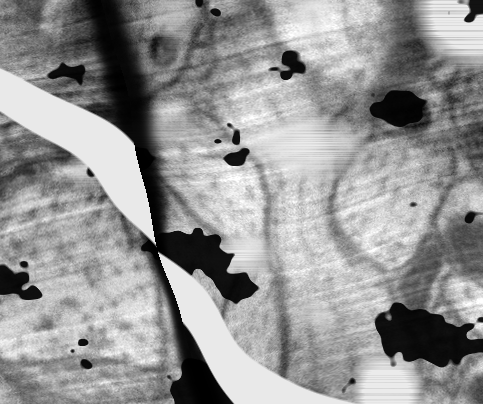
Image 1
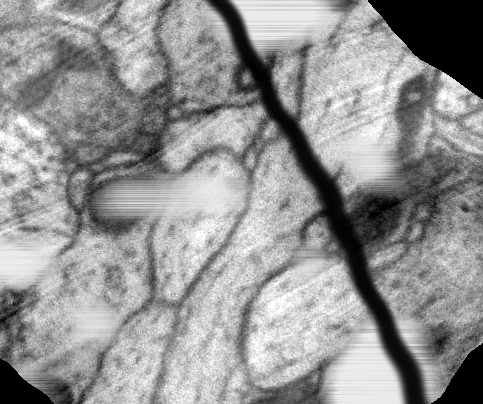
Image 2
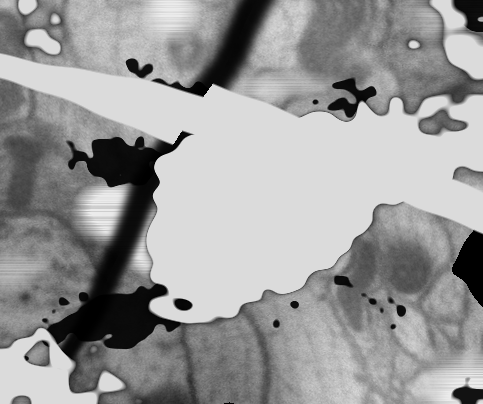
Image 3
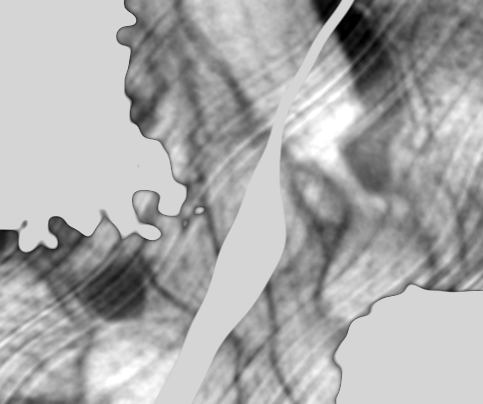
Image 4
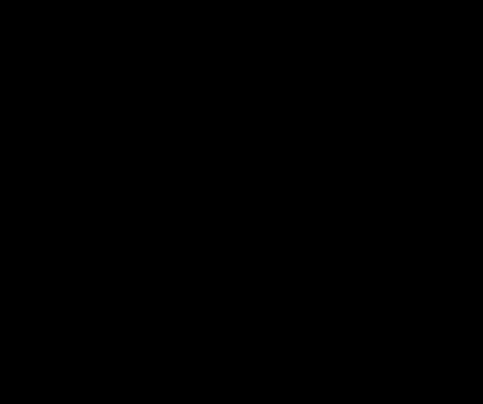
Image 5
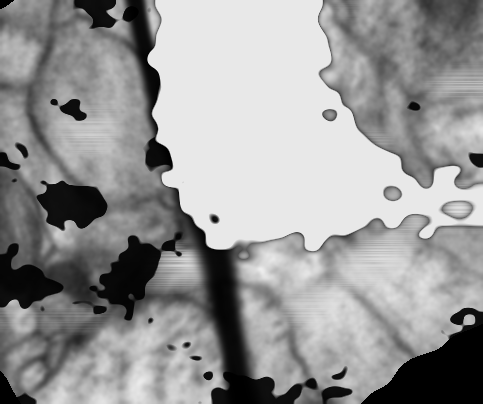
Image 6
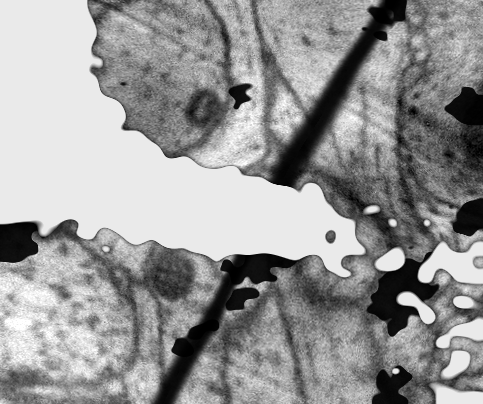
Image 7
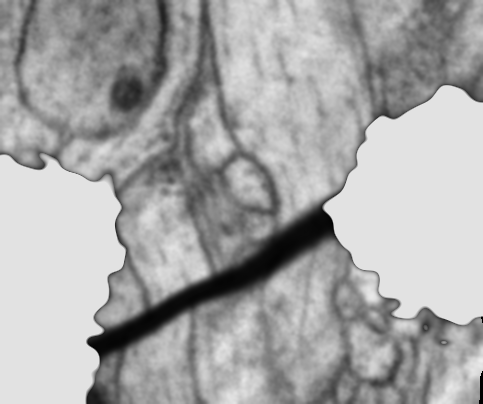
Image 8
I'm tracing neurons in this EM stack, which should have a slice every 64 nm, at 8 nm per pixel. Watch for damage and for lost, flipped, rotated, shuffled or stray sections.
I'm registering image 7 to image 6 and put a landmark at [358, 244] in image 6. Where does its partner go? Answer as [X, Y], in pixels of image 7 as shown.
[306, 270]

